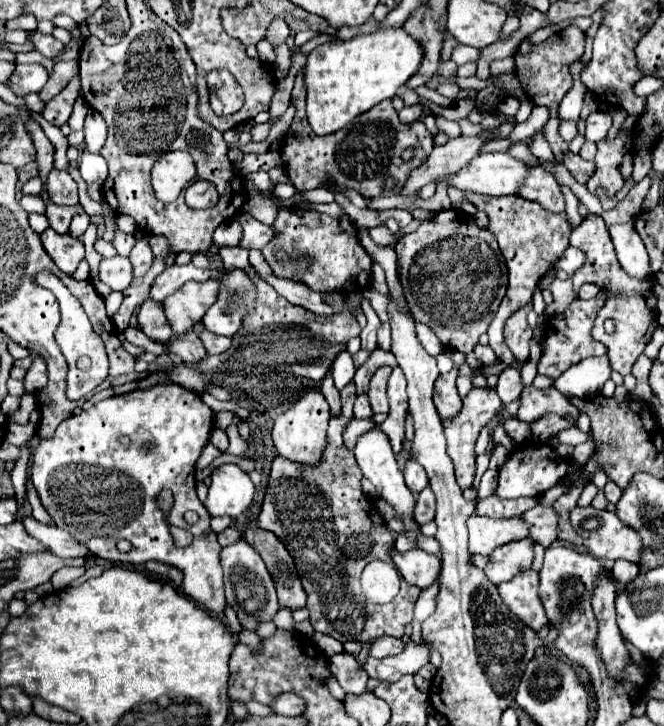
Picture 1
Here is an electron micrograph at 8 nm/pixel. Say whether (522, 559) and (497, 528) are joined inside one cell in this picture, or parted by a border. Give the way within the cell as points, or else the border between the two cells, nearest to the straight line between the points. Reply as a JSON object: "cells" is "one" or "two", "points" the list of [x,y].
{"cells":"two","points":[[489,558],[489,556],[498,547],[506,545],[506,543],[511,543],[512,541],[519,541],[520,539],[525,539],[529,536]]}

